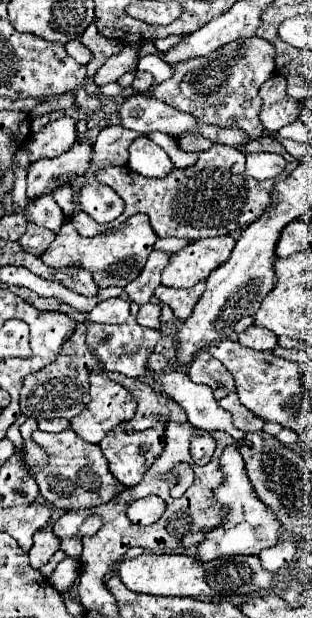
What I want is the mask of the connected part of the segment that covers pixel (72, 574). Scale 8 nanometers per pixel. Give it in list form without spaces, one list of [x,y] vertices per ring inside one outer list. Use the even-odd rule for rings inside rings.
[[[66,557],[62,563],[58,563],[58,567],[54,569],[54,573],[50,575],[50,581],[54,585],[54,589],[64,595],[66,591],[72,589],[72,585],[78,579],[78,563],[70,557]]]

